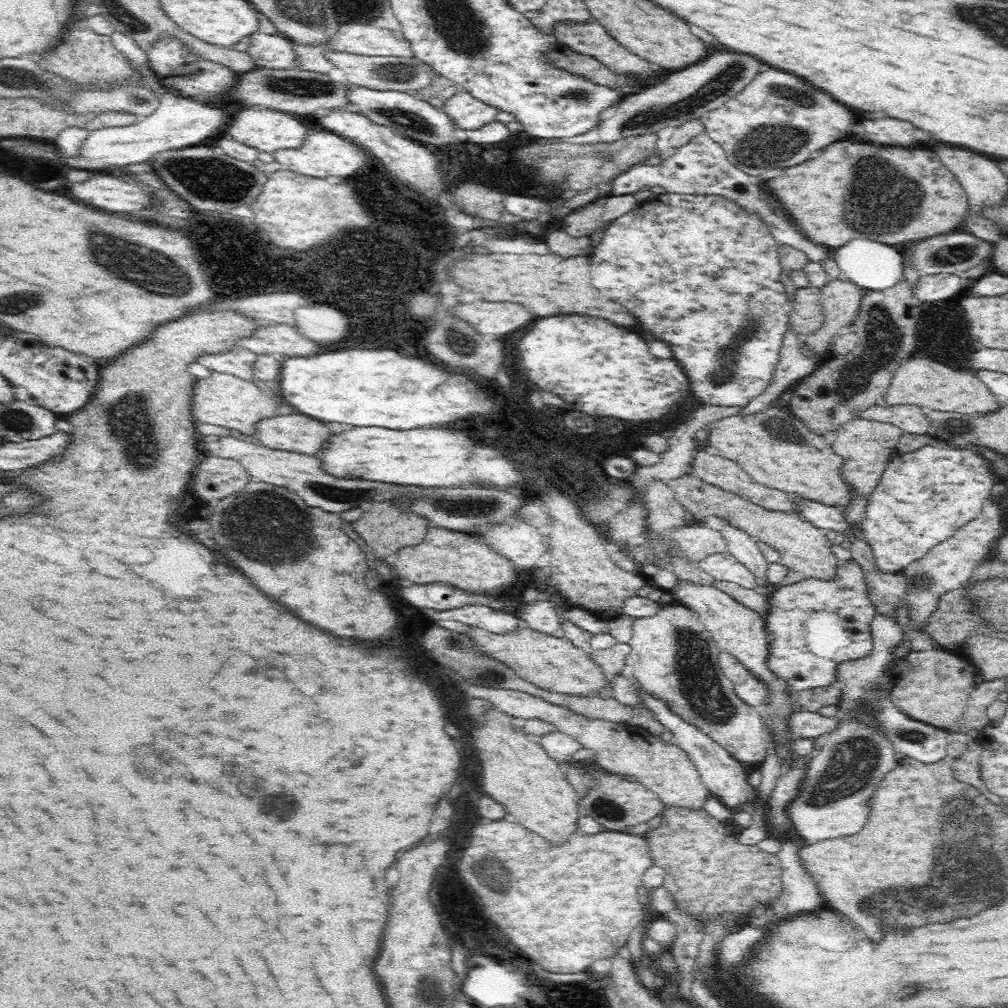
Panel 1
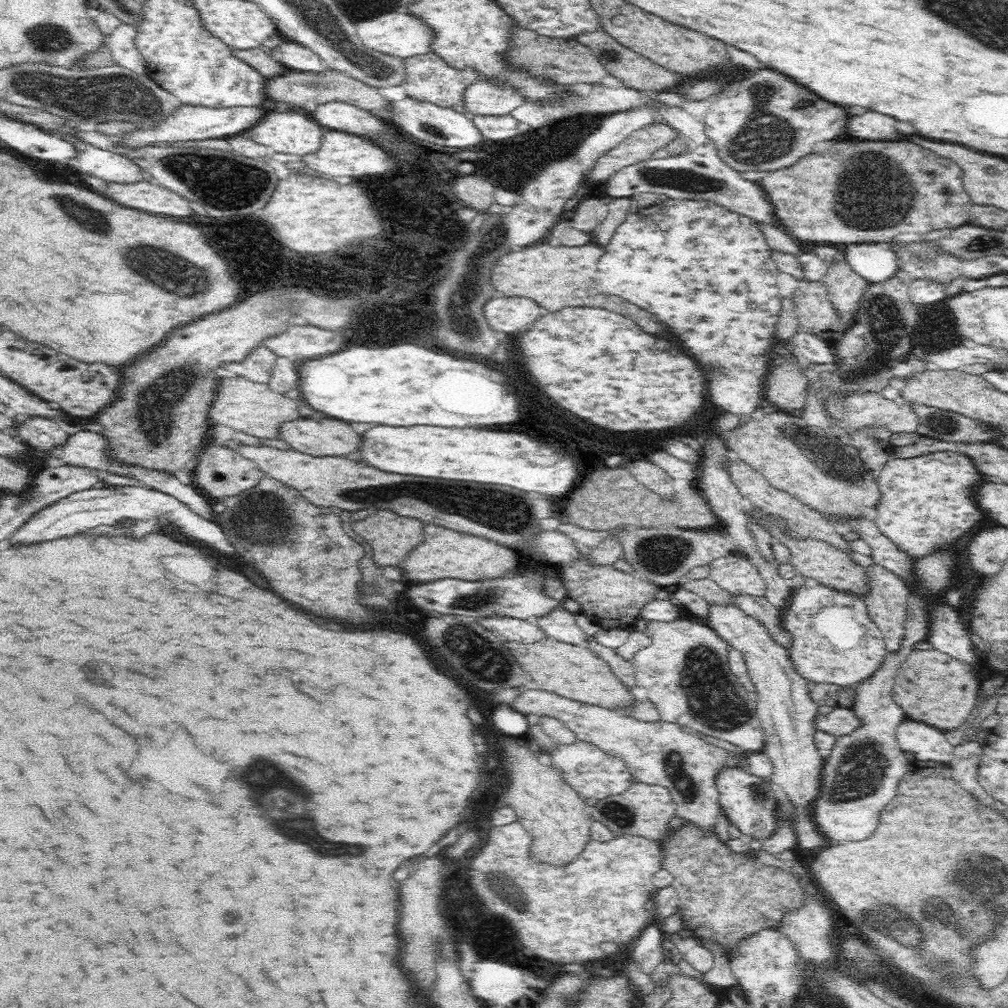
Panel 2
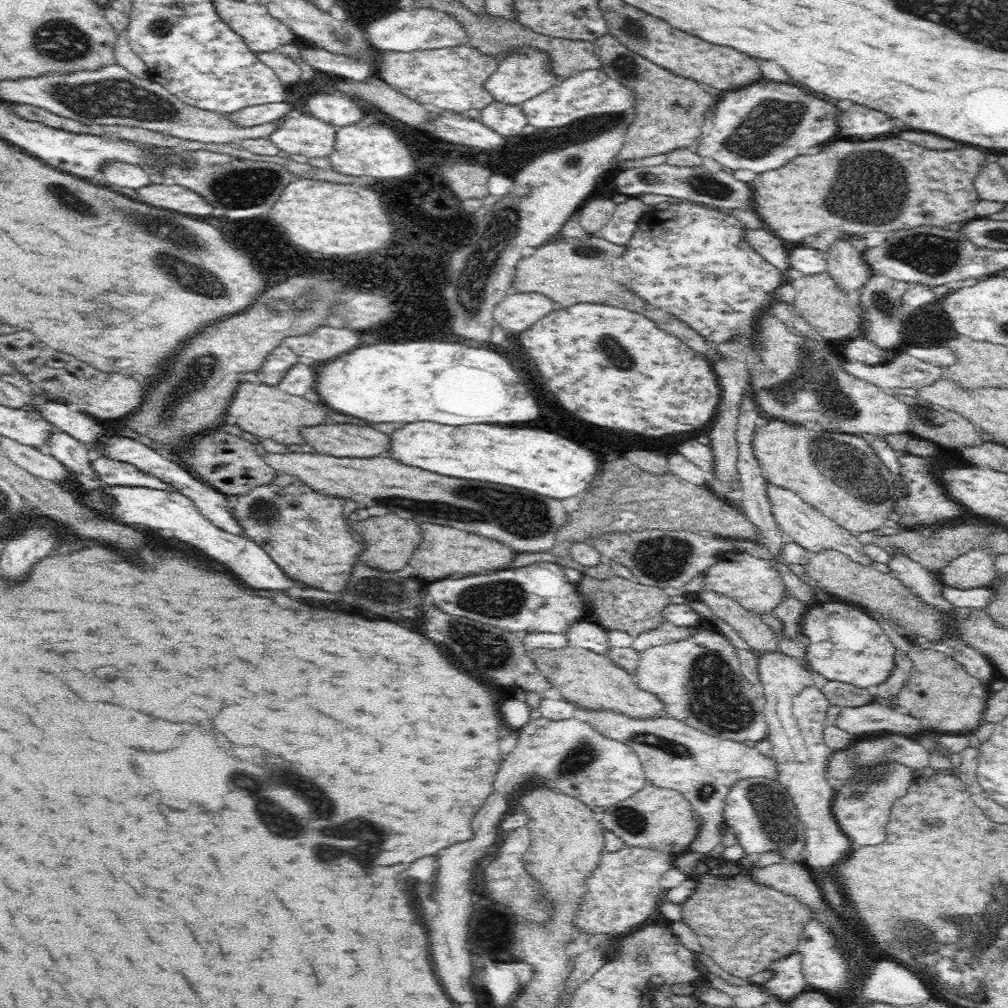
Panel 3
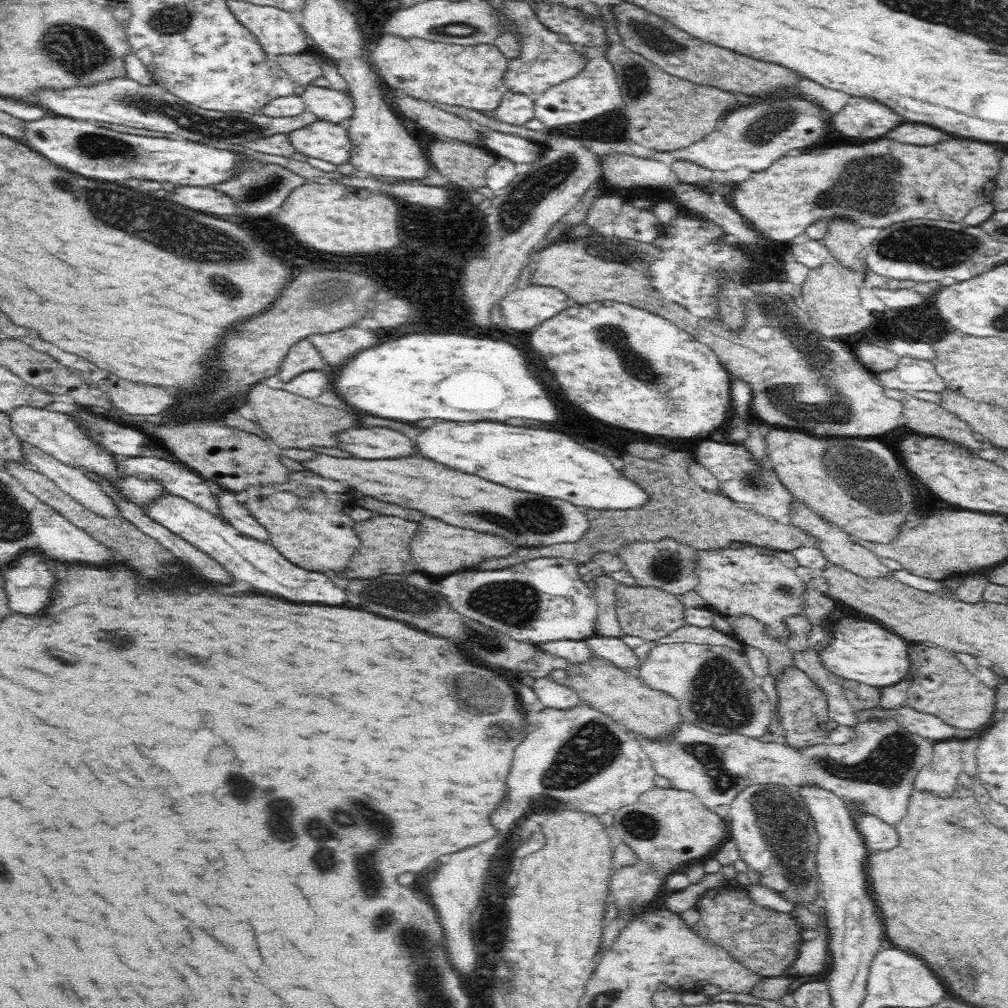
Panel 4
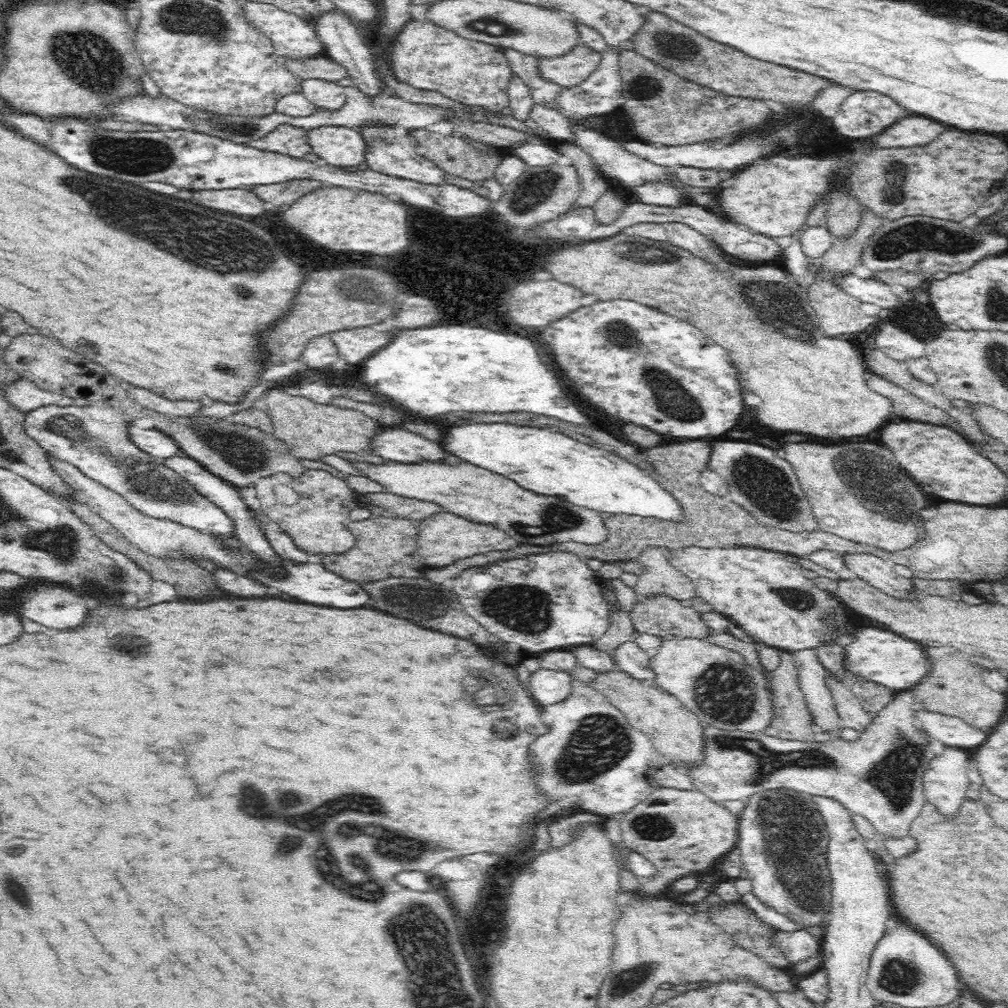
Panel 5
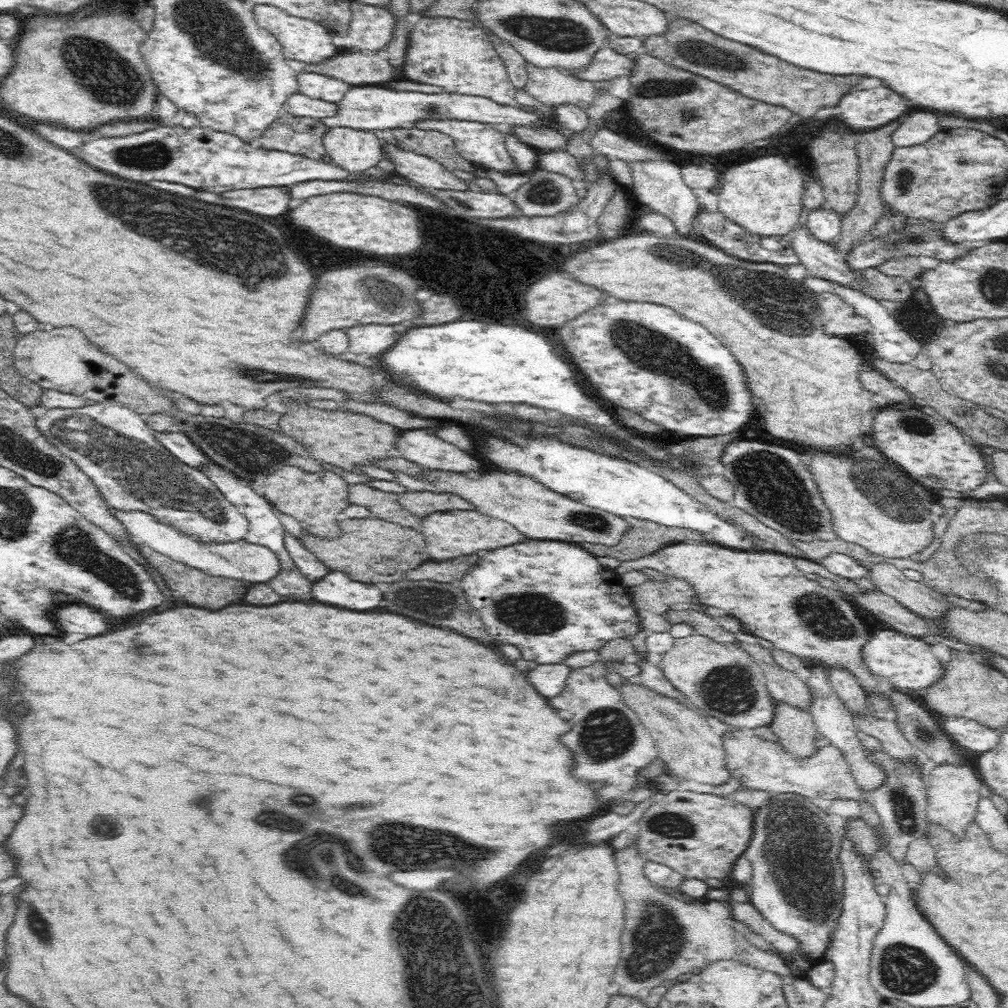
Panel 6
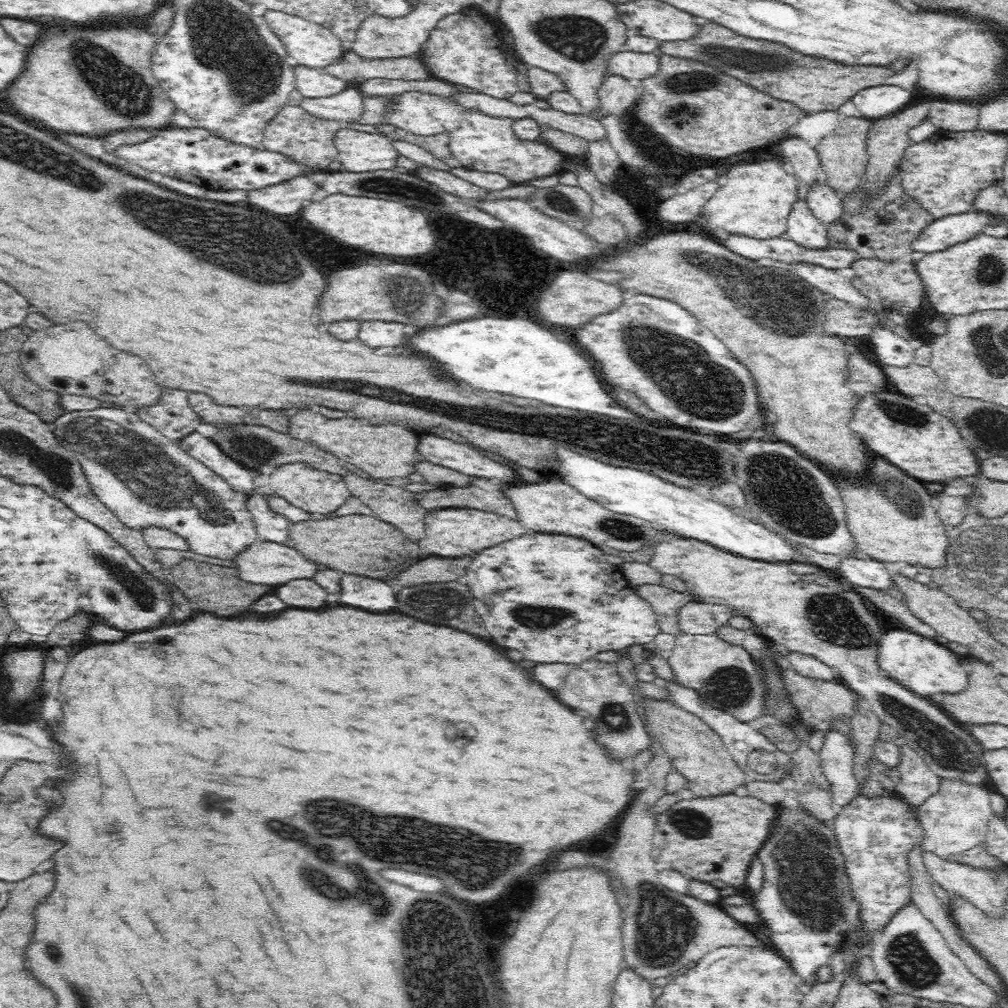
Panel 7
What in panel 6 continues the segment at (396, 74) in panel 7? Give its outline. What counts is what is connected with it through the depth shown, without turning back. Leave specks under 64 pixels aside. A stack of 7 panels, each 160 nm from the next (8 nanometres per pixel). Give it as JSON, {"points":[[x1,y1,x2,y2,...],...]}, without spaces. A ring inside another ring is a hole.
{"points":[[354,52,350,55,340,54,314,64,294,64,297,72,320,74,340,80,350,86,379,86,389,81,404,79,399,69,398,76,393,76,394,69,379,52,374,56]]}

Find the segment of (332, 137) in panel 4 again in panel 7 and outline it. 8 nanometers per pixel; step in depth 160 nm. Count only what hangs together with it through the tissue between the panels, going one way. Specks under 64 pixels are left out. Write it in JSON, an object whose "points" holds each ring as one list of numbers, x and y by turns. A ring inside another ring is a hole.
{"points":[[342,126,334,136,334,146,338,159,341,160,342,170,346,172,366,172,392,169,396,166,399,154,393,147,392,139,384,134,358,132]]}

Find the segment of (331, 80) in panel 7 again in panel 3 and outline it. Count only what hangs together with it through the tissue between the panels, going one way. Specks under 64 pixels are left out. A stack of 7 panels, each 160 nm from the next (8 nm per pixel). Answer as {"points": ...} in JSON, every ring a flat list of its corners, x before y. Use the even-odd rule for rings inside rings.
{"points":[[336,93,313,94,306,105,315,118,332,126,356,125,365,118,362,108,356,102]]}

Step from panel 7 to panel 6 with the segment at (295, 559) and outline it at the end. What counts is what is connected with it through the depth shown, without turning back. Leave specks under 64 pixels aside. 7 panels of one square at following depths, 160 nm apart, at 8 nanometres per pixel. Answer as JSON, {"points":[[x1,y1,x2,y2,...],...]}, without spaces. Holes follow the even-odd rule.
{"points":[[107,504,108,512,117,518,123,526,124,532,136,545,148,545,154,552,188,568,201,570,212,575,240,579,246,583,268,583,279,569,276,555,258,544,250,544,244,540,234,542,206,542,197,540,191,534,184,533,176,525,164,521,148,511,118,510,115,505]]}

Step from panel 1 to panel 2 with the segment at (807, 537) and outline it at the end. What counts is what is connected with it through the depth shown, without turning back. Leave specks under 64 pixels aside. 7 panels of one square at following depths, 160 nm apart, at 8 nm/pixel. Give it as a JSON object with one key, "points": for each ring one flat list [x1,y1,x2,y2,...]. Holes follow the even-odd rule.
{"points":[[746,505,747,516,753,518,753,522,772,536,772,539,779,540,789,551,789,563,796,574,808,576,818,580,824,587,832,587,837,591,854,591,856,594,864,595,867,591,866,568,859,566,852,561,840,548,833,546,824,540,815,540,814,538,795,538,789,534,788,527,784,518,776,515,770,515,762,508,752,505]]}

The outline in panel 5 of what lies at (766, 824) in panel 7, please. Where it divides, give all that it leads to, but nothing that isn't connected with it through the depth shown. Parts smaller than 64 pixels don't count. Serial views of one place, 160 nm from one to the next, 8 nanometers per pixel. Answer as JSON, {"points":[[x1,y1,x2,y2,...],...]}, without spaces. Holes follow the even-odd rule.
{"points":[[659,786,654,789,646,799,640,801,635,807,630,808,619,821,621,837,624,846,634,852,639,852,646,860,649,860,658,870,658,880,670,882,689,874,701,873,714,866,714,862,730,852,737,840,738,815,732,814,720,803,713,803,703,792,690,790,678,790]]}

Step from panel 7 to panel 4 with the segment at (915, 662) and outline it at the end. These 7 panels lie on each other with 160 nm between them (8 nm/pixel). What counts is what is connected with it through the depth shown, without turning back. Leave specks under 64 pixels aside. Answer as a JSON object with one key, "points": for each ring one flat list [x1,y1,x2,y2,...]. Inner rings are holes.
{"points":[[859,617,840,618,832,624,829,644,818,652,821,665,832,675,847,682,887,687,904,680,908,674,907,648,911,644,900,635,879,626,876,621,860,620]]}

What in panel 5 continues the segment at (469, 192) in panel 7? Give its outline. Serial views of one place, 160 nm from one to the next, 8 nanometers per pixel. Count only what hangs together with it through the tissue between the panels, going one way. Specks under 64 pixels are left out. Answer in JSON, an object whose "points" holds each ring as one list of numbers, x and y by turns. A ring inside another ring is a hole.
{"points":[[366,124,356,129,365,142,364,164,370,170,406,180,415,180,422,184,444,183,444,171,416,151,413,137,406,131,388,124]]}

